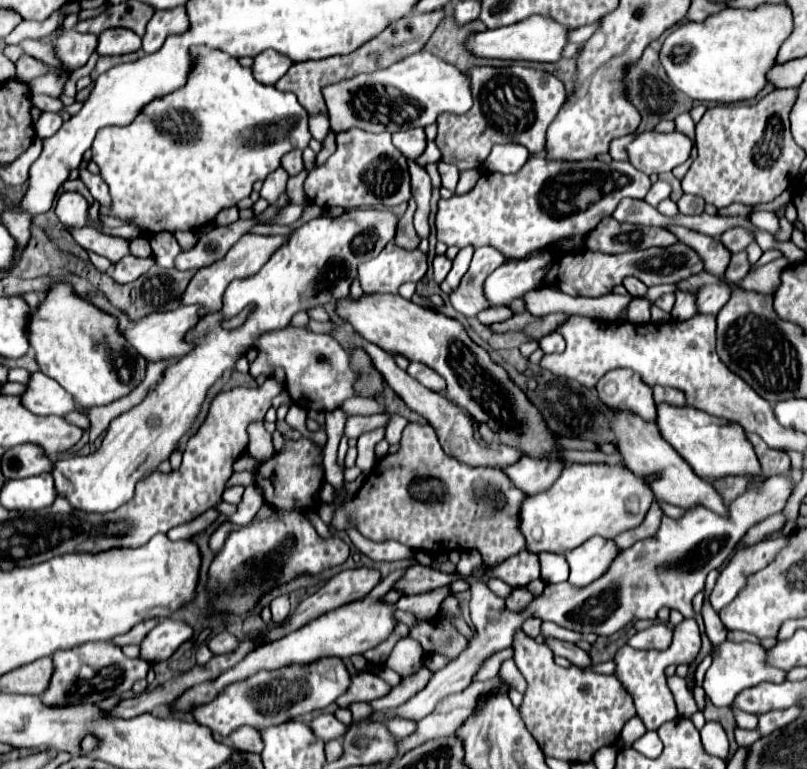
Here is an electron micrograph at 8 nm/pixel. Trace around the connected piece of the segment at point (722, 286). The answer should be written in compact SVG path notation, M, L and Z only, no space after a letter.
M715 282L711 286L703 286L695 296L697 314L717 316L719 310L727 304L729 296L731 296L731 288L725 282Z

